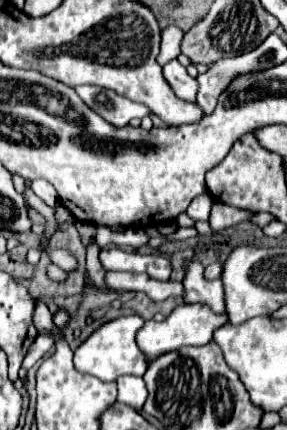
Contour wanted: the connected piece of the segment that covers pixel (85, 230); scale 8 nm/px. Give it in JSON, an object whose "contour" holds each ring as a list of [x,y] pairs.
{"contour":[[[76,221],[76,227],[78,227],[80,235],[82,235],[82,243],[88,245],[90,239],[96,235],[96,225],[92,225],[92,223],[84,223],[84,221]]]}

